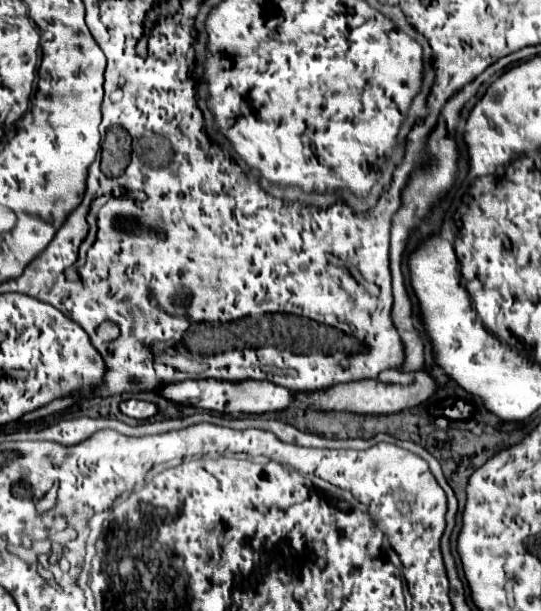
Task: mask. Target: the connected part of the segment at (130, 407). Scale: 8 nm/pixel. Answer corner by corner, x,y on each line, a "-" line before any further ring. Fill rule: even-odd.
127,399
127,401
121,401
119,411
127,417
133,417
133,419
149,419
157,413
157,407
153,403
147,403
147,401

